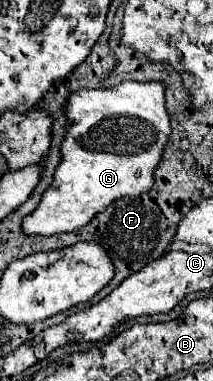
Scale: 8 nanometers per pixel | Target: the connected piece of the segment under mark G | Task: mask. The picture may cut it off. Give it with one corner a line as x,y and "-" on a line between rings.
124,81
110,89
80,89
76,93
70,93
64,105
64,115
68,125
60,145
62,159
54,171
50,187
42,195
42,201
22,221
22,233
26,235
48,237
56,233
74,231
86,225
96,213
100,213
112,201
148,191
154,181
152,173
160,161
162,147
166,145
170,133
170,119
164,107
164,85
154,81

